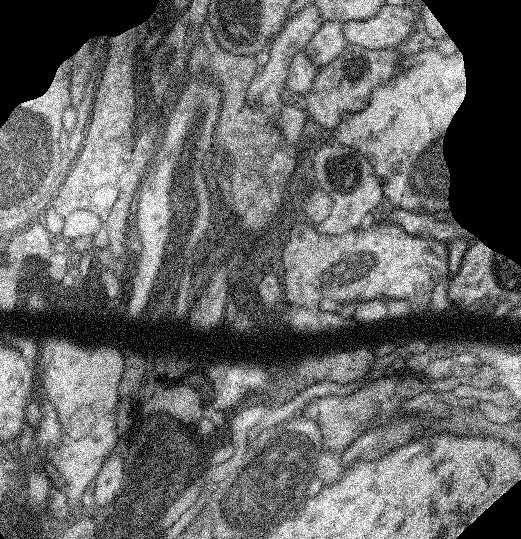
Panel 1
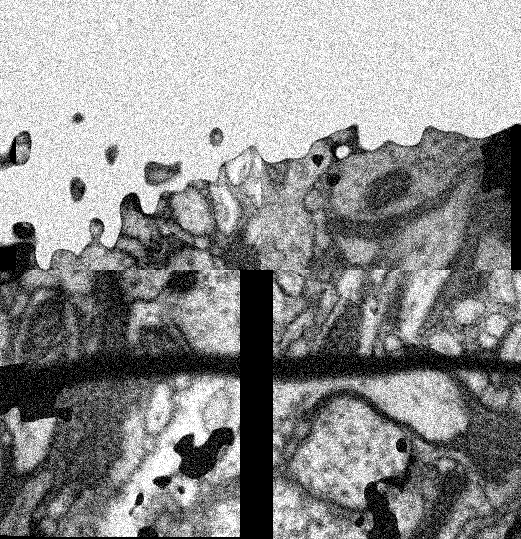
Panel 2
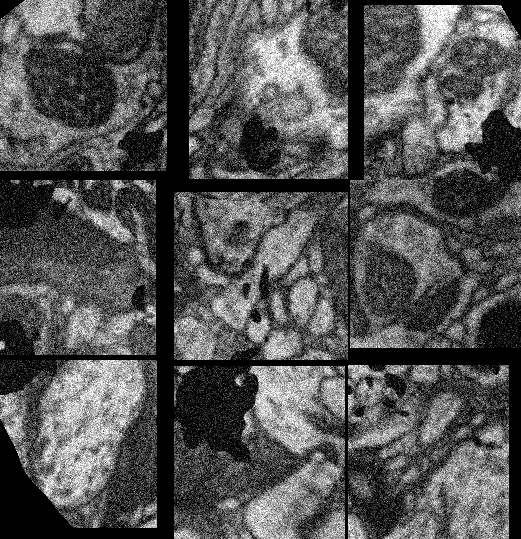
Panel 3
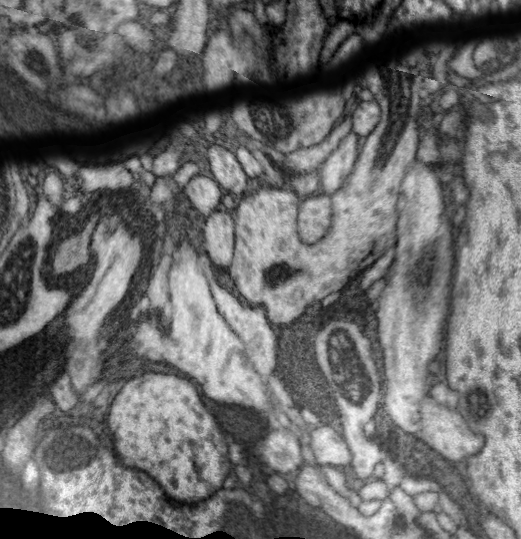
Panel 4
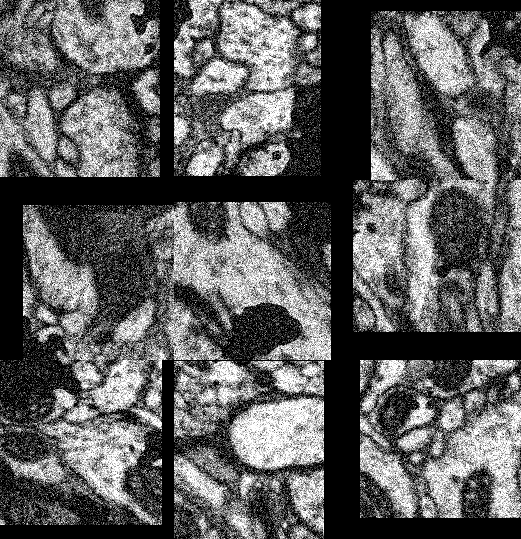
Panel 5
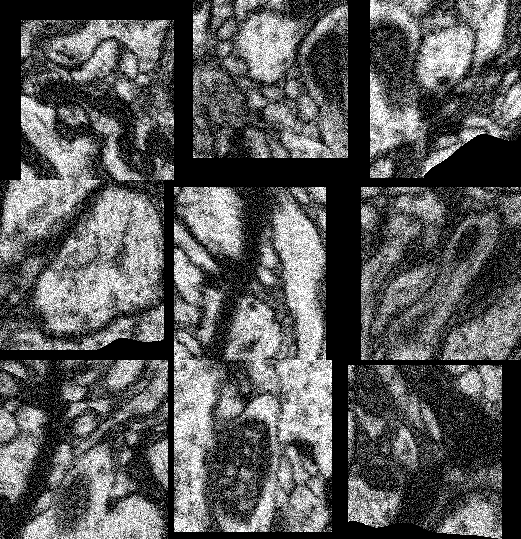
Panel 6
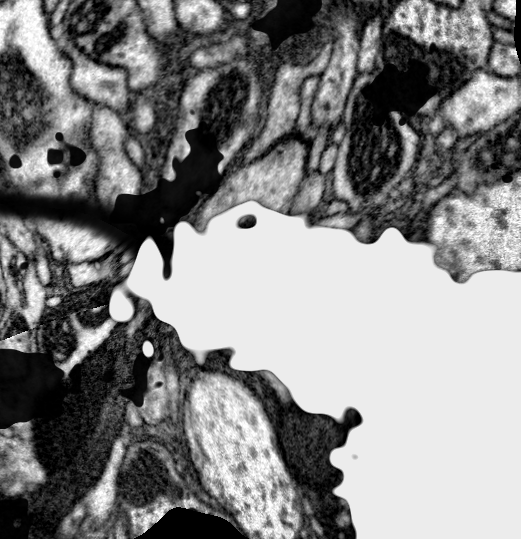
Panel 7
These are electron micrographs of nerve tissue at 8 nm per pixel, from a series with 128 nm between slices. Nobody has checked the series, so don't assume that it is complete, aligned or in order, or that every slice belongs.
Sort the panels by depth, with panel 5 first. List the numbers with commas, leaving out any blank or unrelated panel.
5, 2, 1, 6, 4, 7, 3

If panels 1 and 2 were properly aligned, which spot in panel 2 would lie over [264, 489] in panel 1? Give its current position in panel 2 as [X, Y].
[44, 354]

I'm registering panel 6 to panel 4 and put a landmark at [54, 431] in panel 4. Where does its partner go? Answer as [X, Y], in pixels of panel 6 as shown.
[401, 446]

